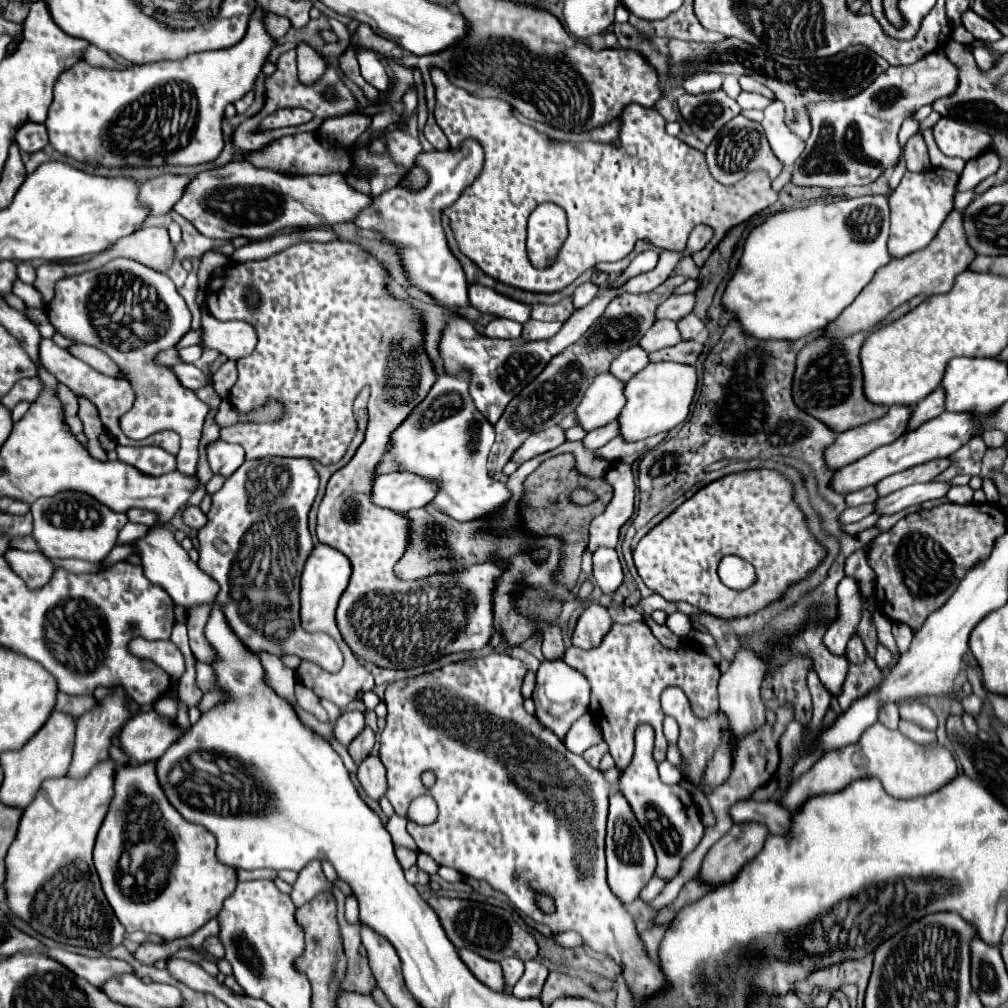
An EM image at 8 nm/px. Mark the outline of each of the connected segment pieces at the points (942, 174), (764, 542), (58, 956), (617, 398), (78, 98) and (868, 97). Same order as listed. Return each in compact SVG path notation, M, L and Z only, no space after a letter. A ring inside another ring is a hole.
M930 169L924 173L910 173L902 177L900 185L892 191L890 203L890 239L888 251L892 257L906 257L922 247L926 247L940 225L944 223L946 215L952 211L954 191L956 191L958 175L946 169Z
M760 469L726 475L702 487L694 497L684 501L672 515L668 515L660 525L640 539L634 549L634 563L644 583L652 591L660 593L666 601L688 601L696 609L718 617L740 617L750 615L778 599L790 583L800 581L824 559L824 555L826 551L810 535L804 515L792 501L790 481L776 471ZM726 555L738 555L746 559L758 571L760 585L748 587L746 591L730 591L730 587L726 587L716 573L720 559Z
M48 949L46 955L60 961L70 971L74 971L78 977L84 977L88 983L92 983L96 987L100 987L102 983L106 983L106 979L112 979L114 975L134 973L130 963L126 963L122 959L112 959L106 955L86 957L86 955L76 955L76 953L64 951L64 949Z
M610 373L598 375L586 389L580 405L574 409L578 427L588 433L598 427L604 427L606 423L612 423L626 403L622 389L624 385Z
M256 9L252 17L254 19L250 19L246 37L230 49L194 53L186 59L174 61L128 65L126 69L92 67L84 59L80 59L74 67L66 69L54 85L54 101L46 119L50 145L66 157L112 169L120 169L126 165L164 167L214 161L224 149L222 119L226 105L240 101L248 91L252 91L254 81L274 45L272 37L264 31L262 11Z
M938 49L912 65L888 67L866 91L858 93L852 99L810 103L808 111L812 119L812 135L806 141L804 153L794 163L792 183L806 185L806 187L814 187L814 185L816 187L846 187L846 185L866 185L876 181L884 171L890 171L900 157L898 131L904 119L908 119L920 107L932 105L936 99L952 95L956 89L958 89L958 67L950 63L950 59L944 55L942 49Z

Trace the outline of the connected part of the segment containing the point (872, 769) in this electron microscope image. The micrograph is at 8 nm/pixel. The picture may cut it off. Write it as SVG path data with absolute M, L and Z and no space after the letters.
M878 721L862 733L858 743L828 751L822 759L818 759L818 763L814 763L810 771L806 771L800 779L796 779L788 787L782 805L794 811L812 795L842 791L852 781L864 777L876 777L886 789L886 793L896 799L912 799L938 791L940 787L950 783L956 775L958 775L956 759L944 745L940 745L938 741L930 745L918 745L908 737L904 737L898 729L892 731Z

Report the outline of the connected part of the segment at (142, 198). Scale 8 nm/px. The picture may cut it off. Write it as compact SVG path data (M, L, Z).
M160 175L156 179L150 179L140 185L138 193L138 203L146 207L150 217L156 215L166 215L174 203L182 197L190 177L180 177L180 175Z

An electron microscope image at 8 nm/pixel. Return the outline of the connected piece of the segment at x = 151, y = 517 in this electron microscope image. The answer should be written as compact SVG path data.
M130 509L130 511L126 511L126 517L130 523L144 523L148 527L152 527L156 523L156 515L146 509Z

